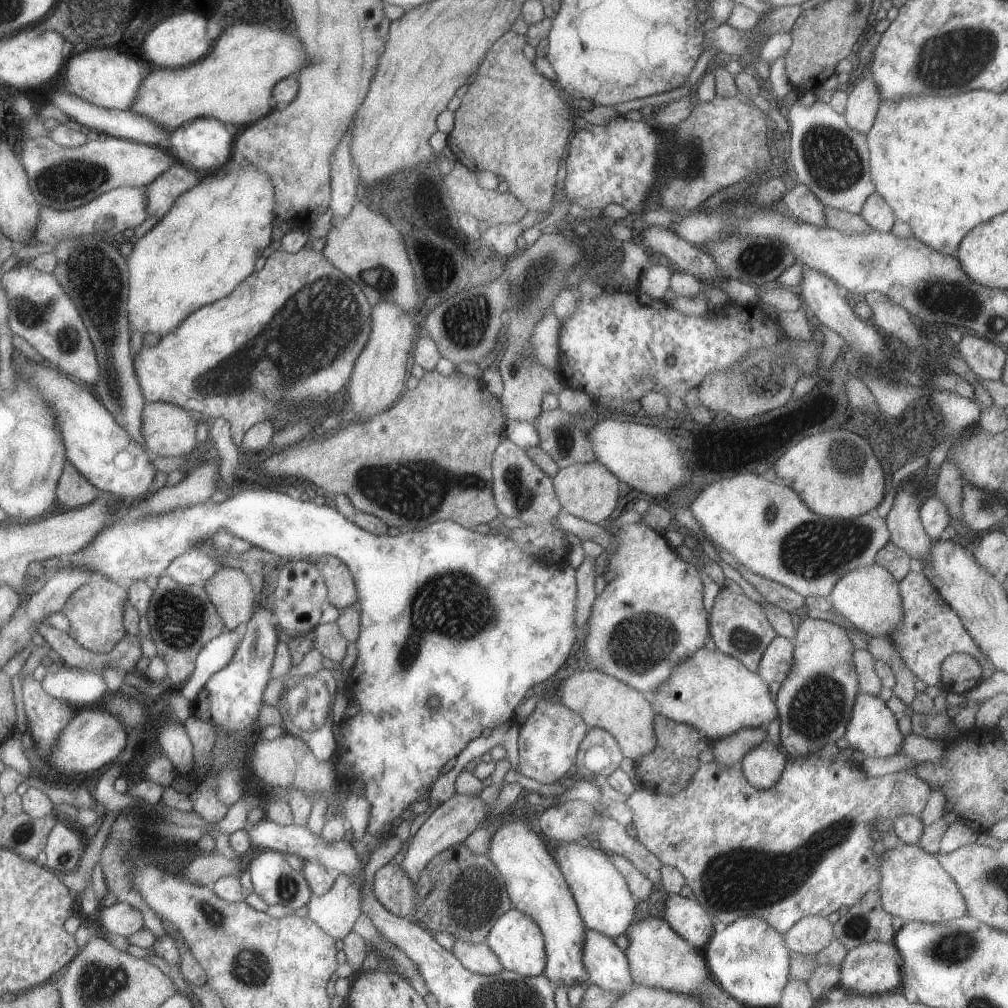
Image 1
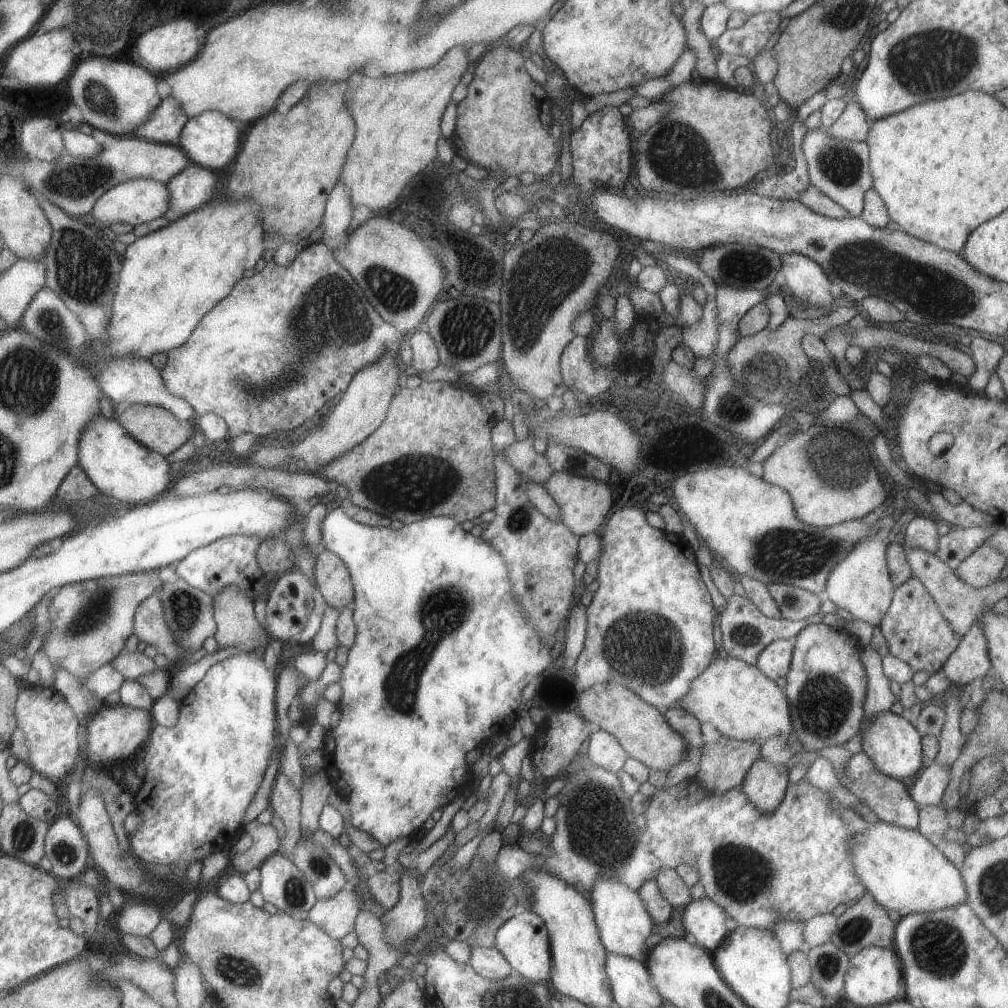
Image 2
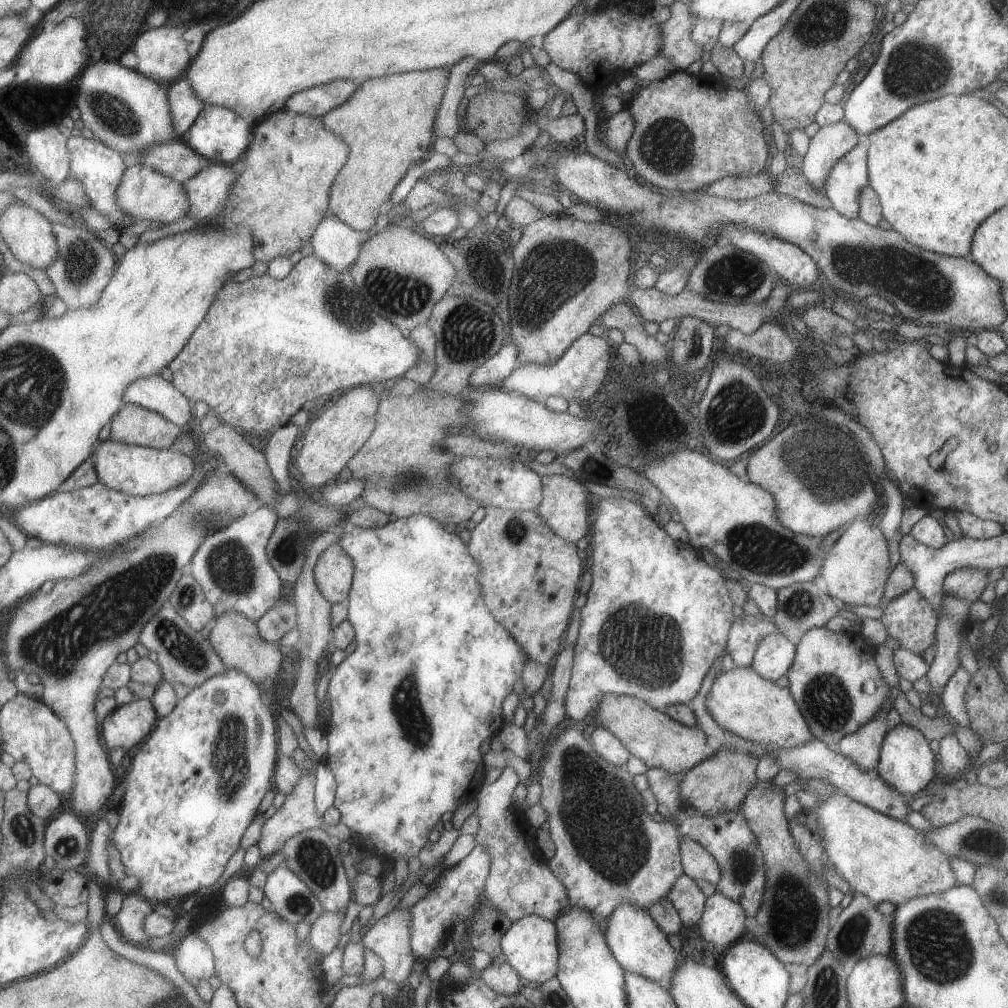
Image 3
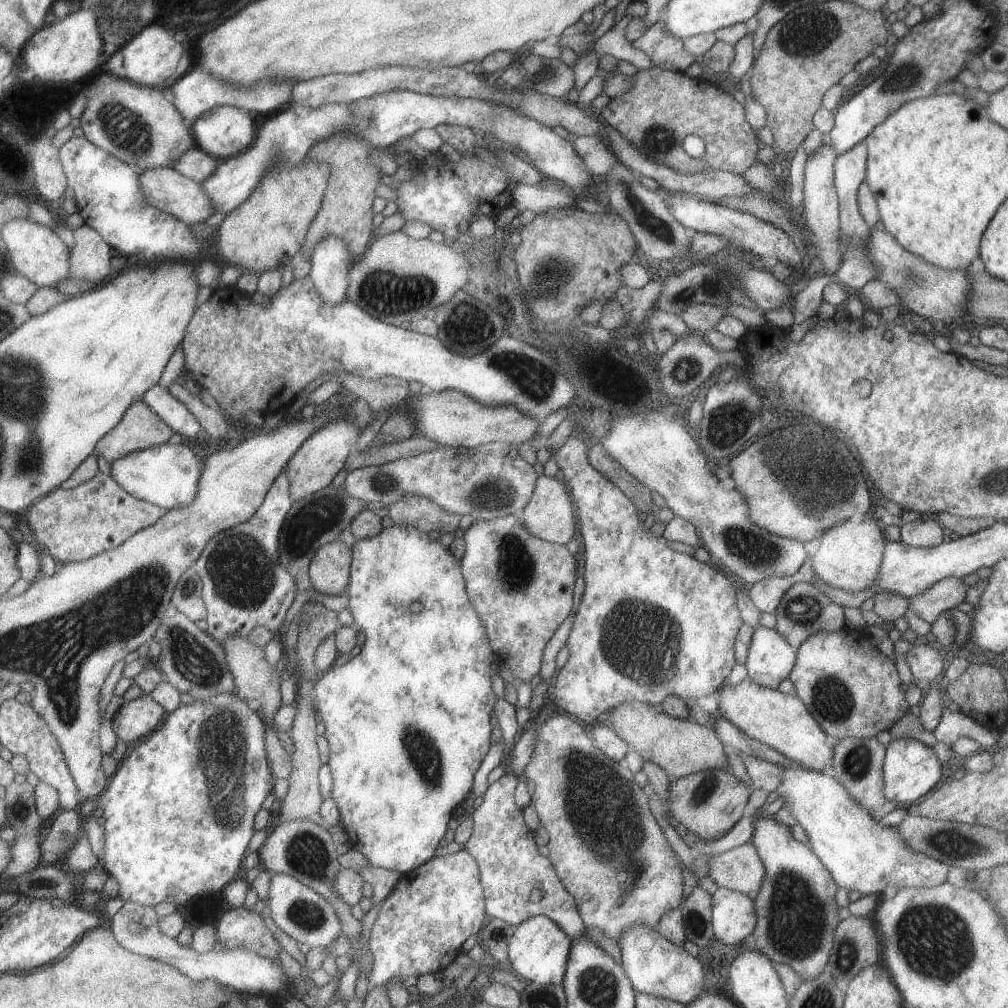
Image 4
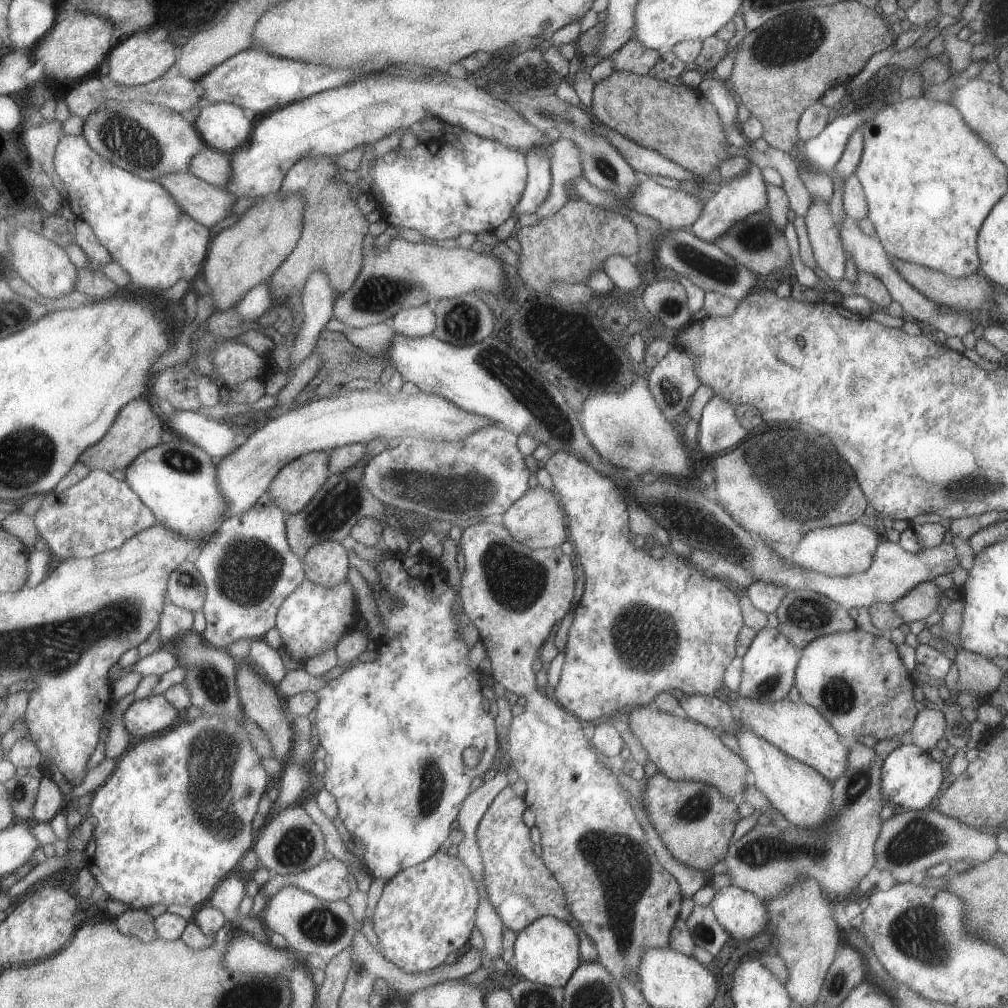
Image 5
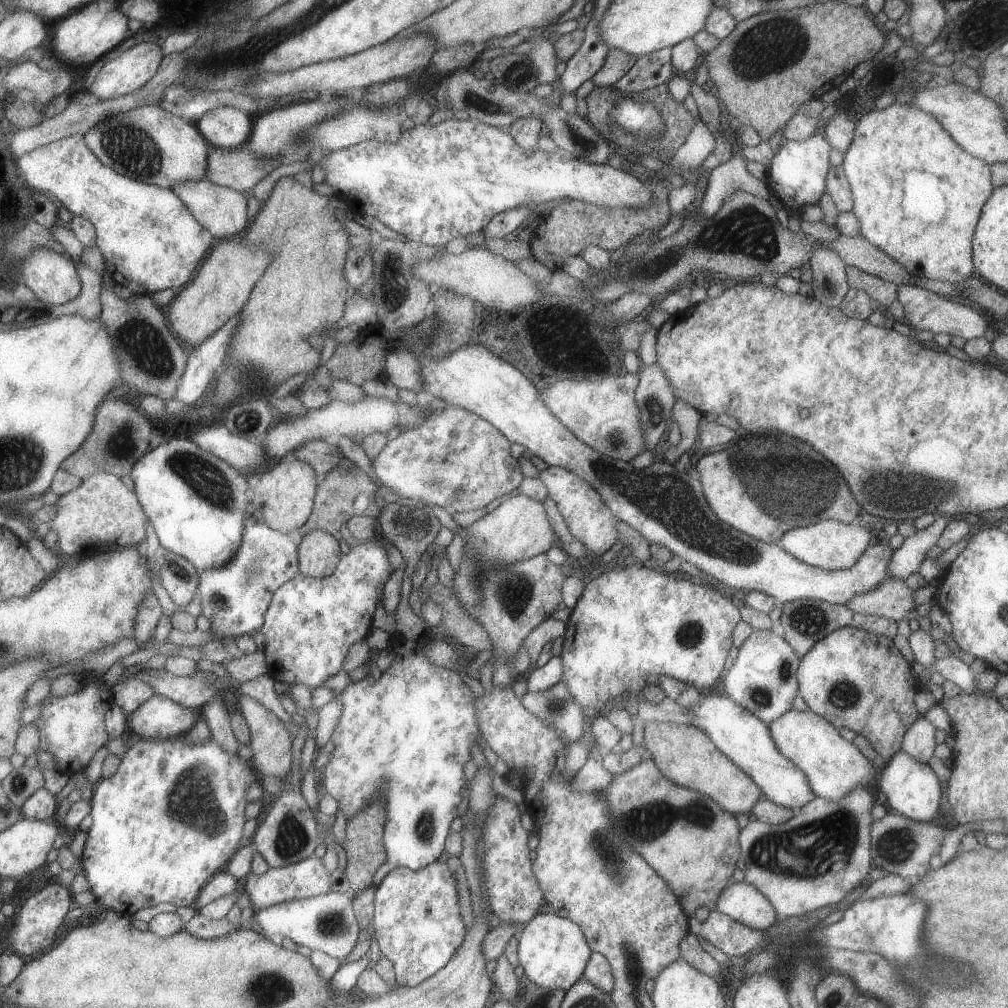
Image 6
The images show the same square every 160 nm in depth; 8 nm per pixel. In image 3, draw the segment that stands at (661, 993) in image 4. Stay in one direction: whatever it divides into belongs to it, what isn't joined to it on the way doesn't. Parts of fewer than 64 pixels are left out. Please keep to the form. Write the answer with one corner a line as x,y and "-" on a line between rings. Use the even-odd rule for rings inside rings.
619,903
607,917
604,937
611,954
623,970
636,972
668,989
673,969
680,958
667,942
666,934
645,909
636,904

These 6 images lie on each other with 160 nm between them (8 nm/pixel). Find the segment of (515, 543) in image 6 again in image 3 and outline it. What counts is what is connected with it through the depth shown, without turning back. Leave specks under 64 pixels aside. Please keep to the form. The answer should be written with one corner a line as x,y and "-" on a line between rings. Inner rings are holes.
545,475
540,478
542,484
542,499
534,510
553,532
563,540
576,543
589,532
591,526
591,509
587,496
589,491
585,486
569,475

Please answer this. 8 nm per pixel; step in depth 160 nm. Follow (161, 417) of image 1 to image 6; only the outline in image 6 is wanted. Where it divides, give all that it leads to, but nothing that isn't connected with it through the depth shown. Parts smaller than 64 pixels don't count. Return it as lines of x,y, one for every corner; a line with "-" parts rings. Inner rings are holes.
123,397
105,399
96,410
90,436
61,462
60,468
81,480
96,472
106,472
118,477
129,475
135,461
149,450
149,422
134,406
135,402
129,402

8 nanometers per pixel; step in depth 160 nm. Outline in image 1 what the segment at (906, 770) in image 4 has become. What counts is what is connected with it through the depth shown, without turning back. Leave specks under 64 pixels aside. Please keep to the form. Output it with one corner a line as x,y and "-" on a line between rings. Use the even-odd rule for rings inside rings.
859,690
856,692
843,736
849,742
849,747
855,751
861,751
865,756
871,758
883,758
895,754
903,740
897,729
895,716
885,705
885,702
876,695
870,695

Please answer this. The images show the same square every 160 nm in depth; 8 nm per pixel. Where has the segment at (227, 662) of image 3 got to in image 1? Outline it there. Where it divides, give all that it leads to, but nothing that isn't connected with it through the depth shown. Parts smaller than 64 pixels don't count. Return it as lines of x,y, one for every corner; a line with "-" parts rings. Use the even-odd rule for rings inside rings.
219,567
202,586
221,617
226,631
233,630
251,616
255,594
248,576
239,569

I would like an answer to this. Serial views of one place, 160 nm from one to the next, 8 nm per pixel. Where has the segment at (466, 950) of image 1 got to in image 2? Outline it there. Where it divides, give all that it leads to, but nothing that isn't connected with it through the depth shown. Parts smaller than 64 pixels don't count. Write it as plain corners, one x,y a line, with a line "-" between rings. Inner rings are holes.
470,947
468,965
487,980
505,978
513,970
503,955
493,947

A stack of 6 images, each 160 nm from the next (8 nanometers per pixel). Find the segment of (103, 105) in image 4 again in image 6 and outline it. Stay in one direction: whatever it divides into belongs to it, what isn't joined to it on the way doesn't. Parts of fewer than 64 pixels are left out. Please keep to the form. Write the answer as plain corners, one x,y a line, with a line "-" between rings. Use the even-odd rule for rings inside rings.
157,104
143,105
128,111
105,117
97,121
83,136
87,148
99,162
117,174
128,176
136,181
170,188
174,182
198,181
206,176
206,156
211,146
198,131
195,122
175,116

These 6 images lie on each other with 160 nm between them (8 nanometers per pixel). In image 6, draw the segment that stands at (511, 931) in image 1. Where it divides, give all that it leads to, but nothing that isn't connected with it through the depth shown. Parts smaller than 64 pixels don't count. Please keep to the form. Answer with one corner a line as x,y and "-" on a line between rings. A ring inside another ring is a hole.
537,913
523,926
516,953
518,964
522,966
528,980
540,987
566,991
582,976
592,950
574,922
555,914

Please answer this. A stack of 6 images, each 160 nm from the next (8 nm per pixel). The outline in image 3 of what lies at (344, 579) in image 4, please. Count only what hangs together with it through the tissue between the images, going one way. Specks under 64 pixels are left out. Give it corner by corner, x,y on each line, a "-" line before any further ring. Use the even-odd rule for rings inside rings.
331,543
317,557
314,579
319,592
331,604
346,604
352,583
352,560
337,543

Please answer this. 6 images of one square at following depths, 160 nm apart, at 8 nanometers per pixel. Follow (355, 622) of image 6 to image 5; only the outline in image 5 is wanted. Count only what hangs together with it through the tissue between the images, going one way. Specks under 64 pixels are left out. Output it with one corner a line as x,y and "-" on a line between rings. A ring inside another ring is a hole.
305,578
285,598
276,612
274,627
280,634
281,645
293,658
304,664
309,657
333,648
341,635
354,628
358,608
351,590
346,580
326,589
310,583

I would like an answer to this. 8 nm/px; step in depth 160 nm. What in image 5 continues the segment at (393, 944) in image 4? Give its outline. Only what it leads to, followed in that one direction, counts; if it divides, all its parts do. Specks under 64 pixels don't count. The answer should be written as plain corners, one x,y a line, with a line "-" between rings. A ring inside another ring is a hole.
437,850
427,860
404,868
387,880
372,914
372,927
379,952
400,971
409,974
427,972
468,942
469,934
475,926
477,905
478,888
469,869
457,856

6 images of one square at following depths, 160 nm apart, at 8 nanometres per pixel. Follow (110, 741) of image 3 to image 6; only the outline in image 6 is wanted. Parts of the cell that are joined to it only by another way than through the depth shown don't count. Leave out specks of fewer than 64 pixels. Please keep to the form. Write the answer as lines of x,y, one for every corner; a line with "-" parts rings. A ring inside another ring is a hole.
153,694
145,702
127,714
127,726
139,734
141,739
165,740
185,734
199,718
199,710
185,708
165,696

